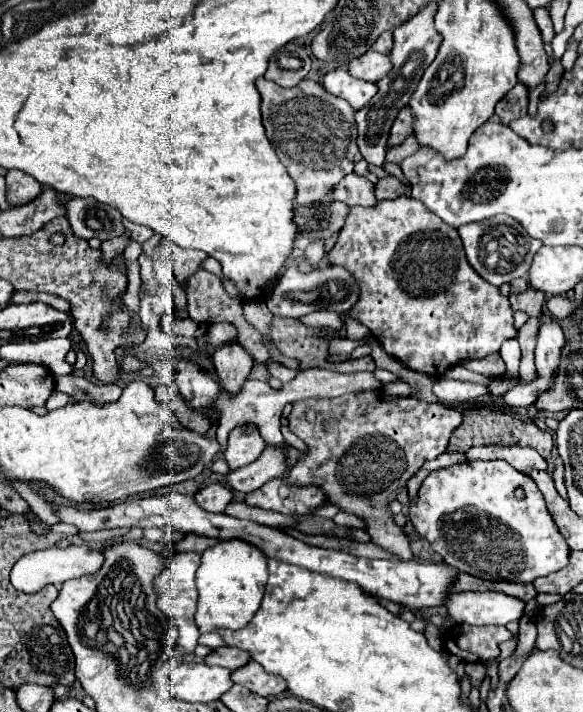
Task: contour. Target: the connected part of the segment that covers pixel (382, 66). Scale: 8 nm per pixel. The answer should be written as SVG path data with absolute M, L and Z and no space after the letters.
M367 51L365 55L353 59L349 63L349 73L363 81L379 81L379 77L385 77L385 73L391 71L391 61L387 55L377 51Z

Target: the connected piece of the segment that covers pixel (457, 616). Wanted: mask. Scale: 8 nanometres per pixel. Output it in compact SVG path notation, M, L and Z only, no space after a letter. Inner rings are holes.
M463 591L463 593L449 593L445 599L445 609L447 615L453 617L455 623L469 623L469 625L507 625L509 621L519 621L525 603L509 597L505 593L495 593L495 591Z

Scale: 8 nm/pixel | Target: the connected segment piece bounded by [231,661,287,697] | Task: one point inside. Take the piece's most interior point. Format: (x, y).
(252, 676)

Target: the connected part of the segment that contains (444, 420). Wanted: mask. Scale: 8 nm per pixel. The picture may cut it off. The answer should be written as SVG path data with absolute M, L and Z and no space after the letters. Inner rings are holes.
M381 389L349 393L337 399L295 401L289 429L305 441L307 451L297 459L285 481L323 489L327 503L357 515L365 523L365 533L375 545L401 561L413 561L409 537L393 521L389 503L425 461L445 453L451 429L459 421L461 413L455 409L411 397L393 397Z

